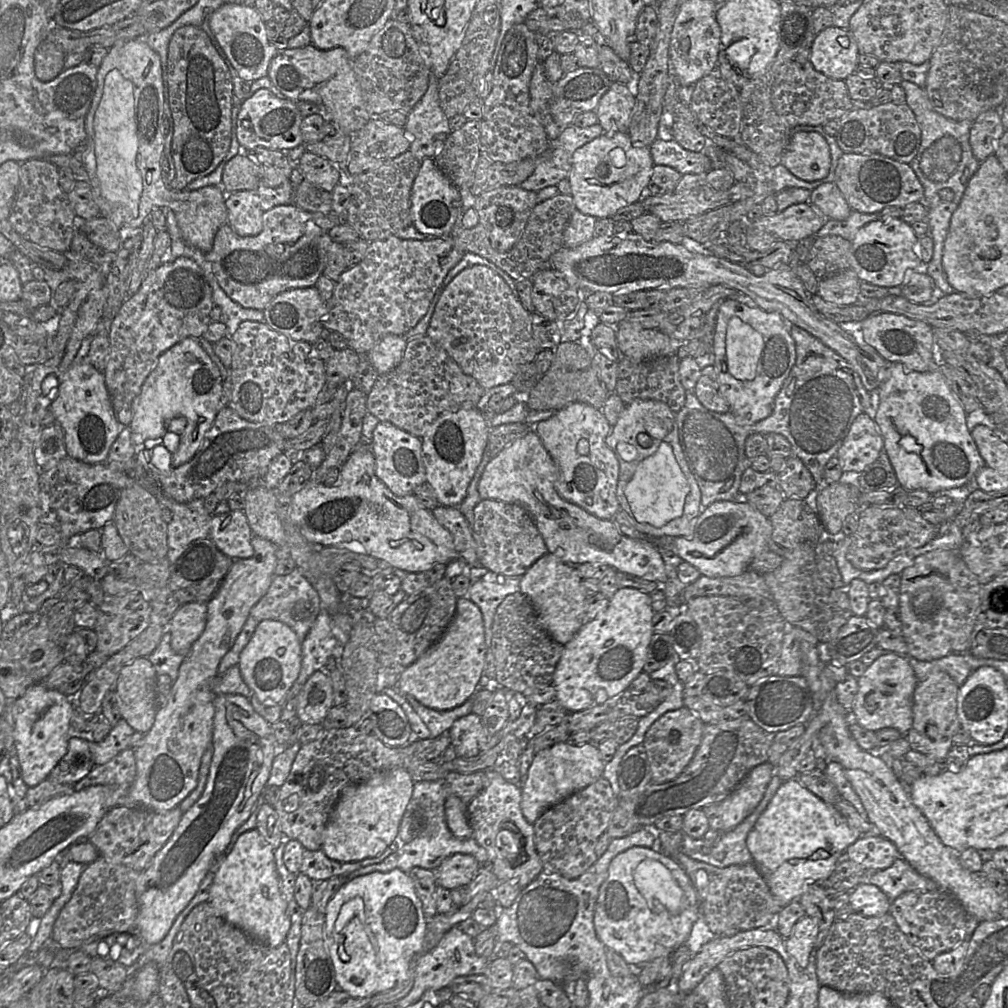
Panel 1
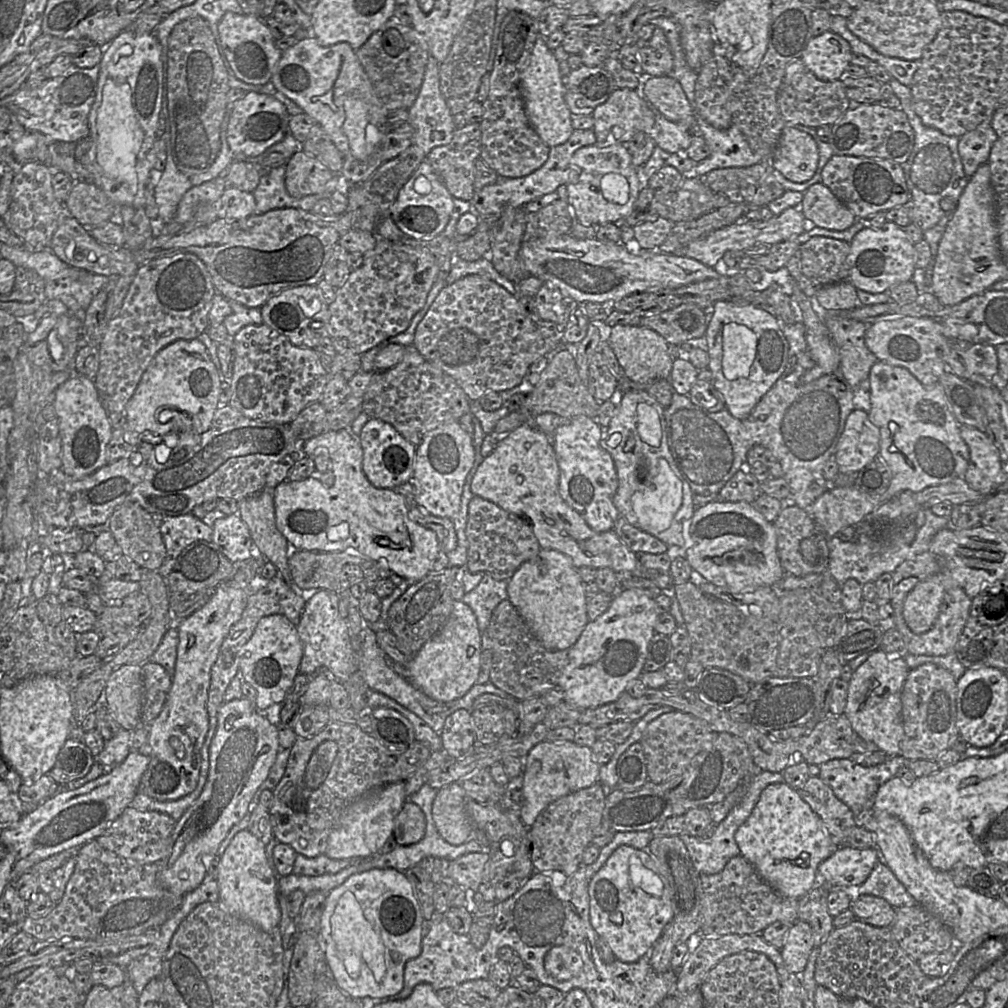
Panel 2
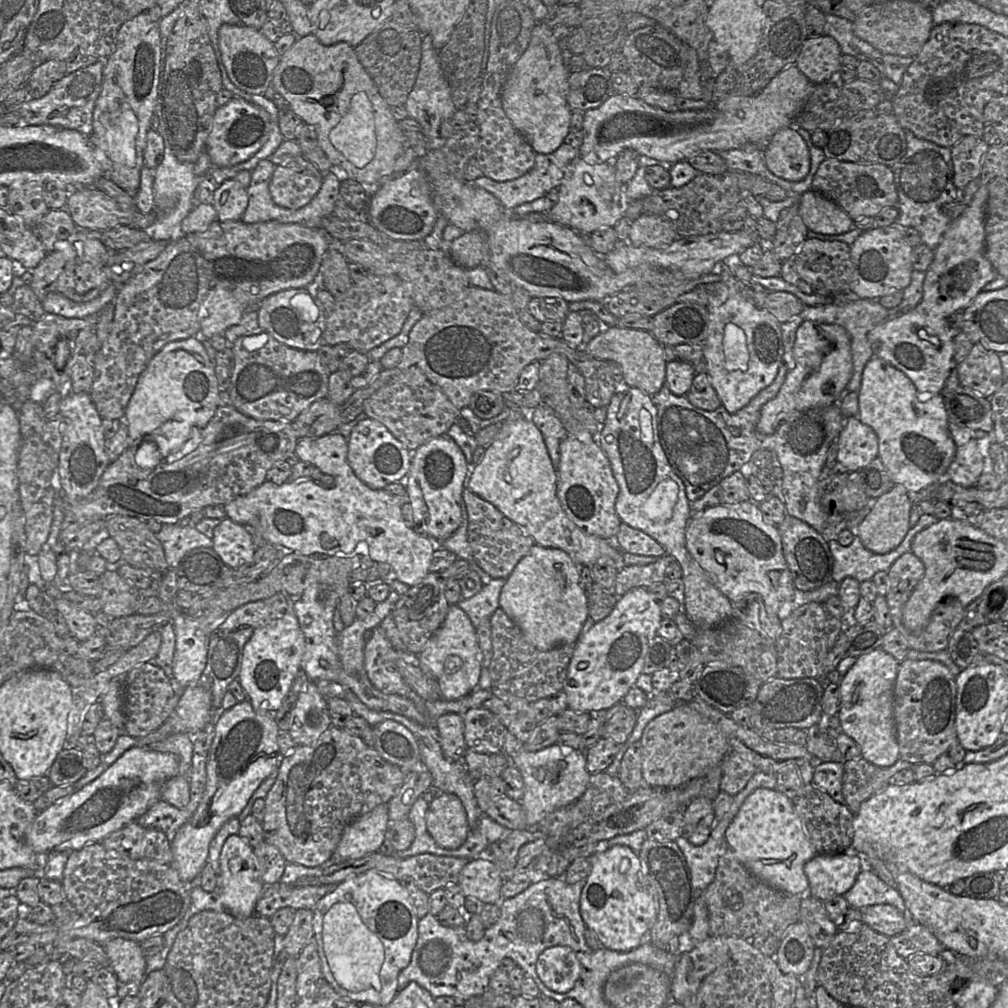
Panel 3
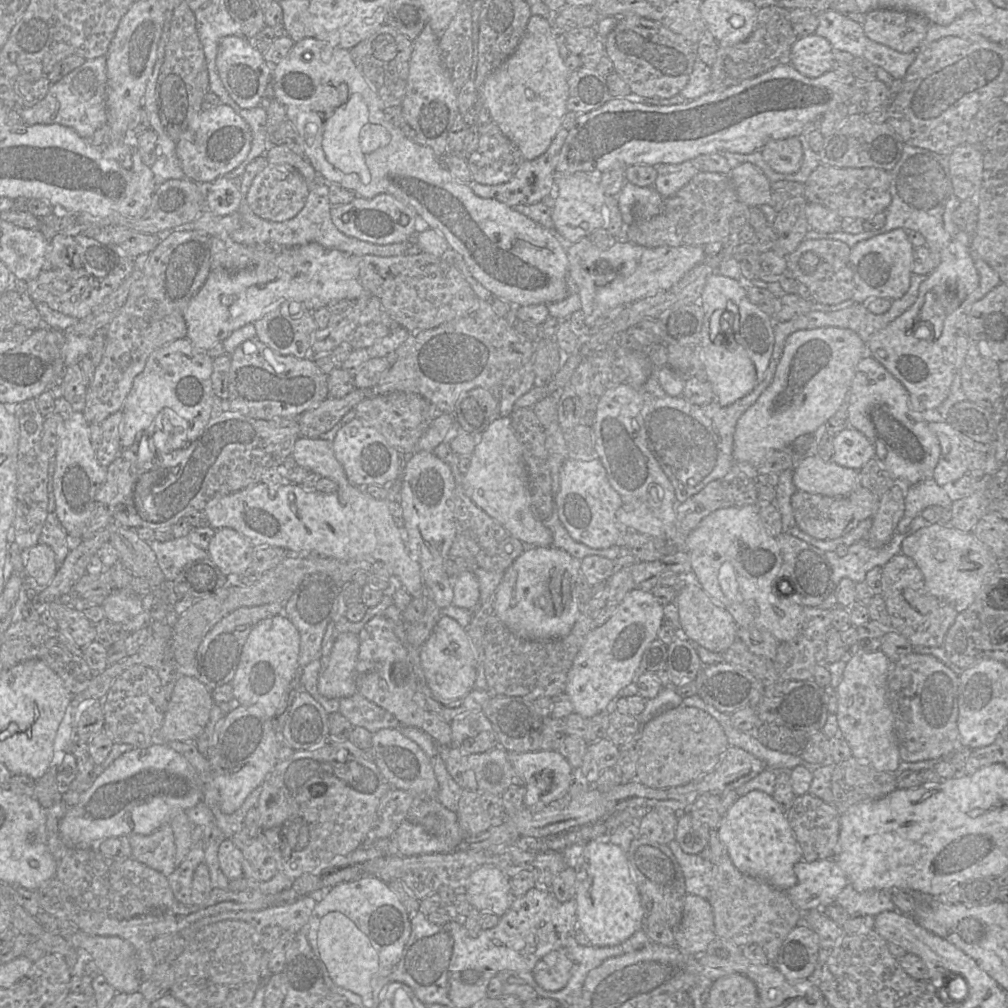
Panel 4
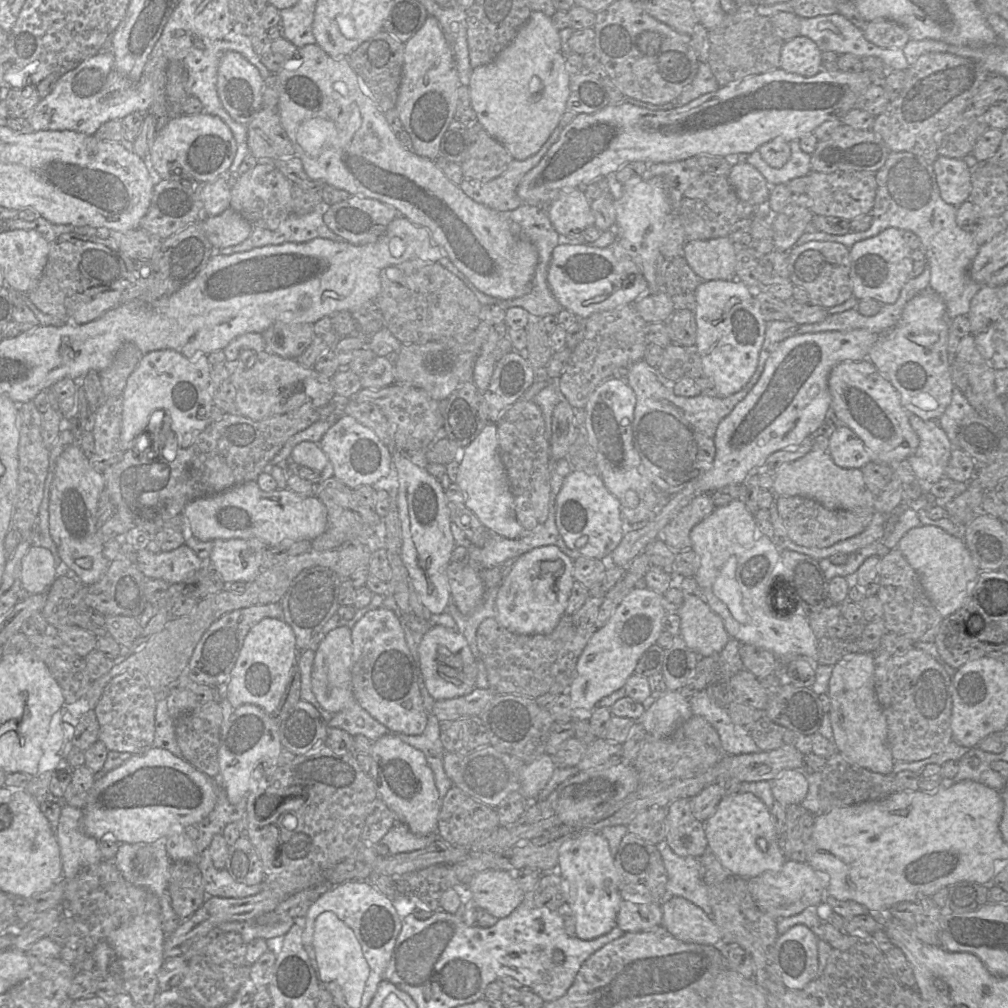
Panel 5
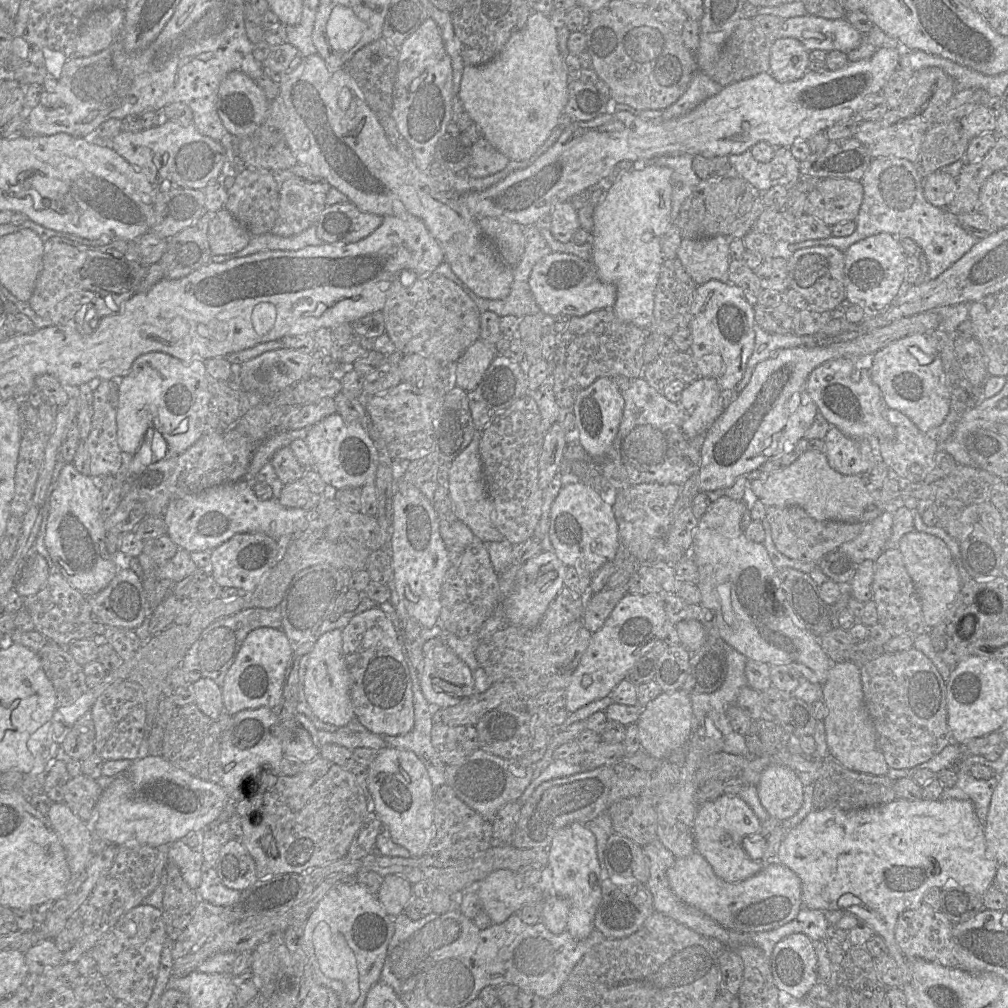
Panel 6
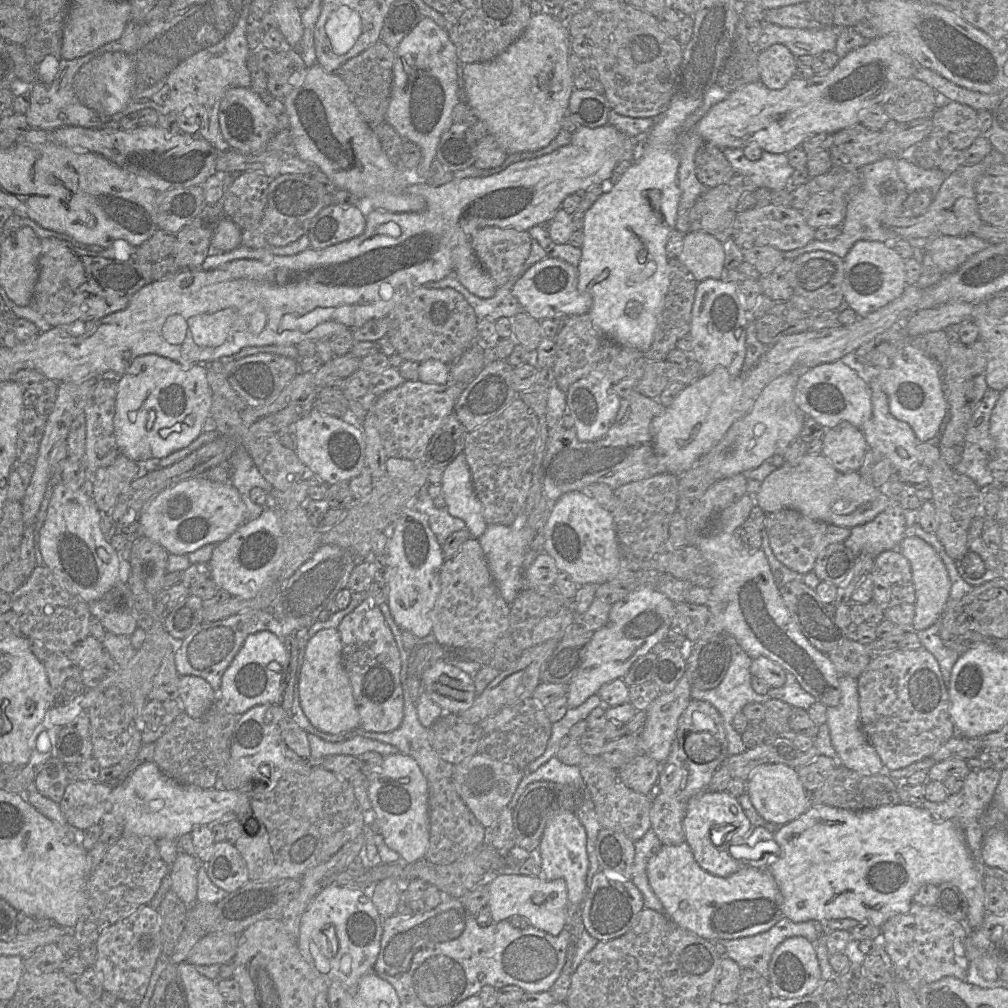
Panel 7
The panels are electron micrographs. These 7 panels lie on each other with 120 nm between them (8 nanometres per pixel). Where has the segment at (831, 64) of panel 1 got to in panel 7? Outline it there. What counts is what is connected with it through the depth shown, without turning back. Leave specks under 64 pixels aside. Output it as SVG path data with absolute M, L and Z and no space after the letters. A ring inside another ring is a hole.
M777 43L759 53L759 80L769 89L778 90L794 78L797 57L785 45Z

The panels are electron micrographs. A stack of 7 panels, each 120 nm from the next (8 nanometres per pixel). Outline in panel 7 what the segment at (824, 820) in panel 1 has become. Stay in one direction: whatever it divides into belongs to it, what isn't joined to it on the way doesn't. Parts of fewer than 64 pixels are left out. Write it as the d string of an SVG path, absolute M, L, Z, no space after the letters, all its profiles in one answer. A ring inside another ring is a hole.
M705 789L689 800L683 818L685 842L691 848L694 858L701 868L719 877L731 876L742 868L742 865L728 852L728 843L715 846L710 840L712 829L724 825L731 825L735 828L729 843L733 839L737 840L740 837L745 837L752 828L755 828L745 815L738 799L730 795L727 791L714 792Z

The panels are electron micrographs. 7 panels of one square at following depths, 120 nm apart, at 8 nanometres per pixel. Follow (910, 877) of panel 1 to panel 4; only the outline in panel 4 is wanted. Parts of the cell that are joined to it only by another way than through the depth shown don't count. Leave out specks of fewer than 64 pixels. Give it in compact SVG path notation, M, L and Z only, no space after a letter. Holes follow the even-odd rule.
M850 884L838 894L836 903L842 906L850 917L875 917L884 911L896 911L887 890L858 892Z

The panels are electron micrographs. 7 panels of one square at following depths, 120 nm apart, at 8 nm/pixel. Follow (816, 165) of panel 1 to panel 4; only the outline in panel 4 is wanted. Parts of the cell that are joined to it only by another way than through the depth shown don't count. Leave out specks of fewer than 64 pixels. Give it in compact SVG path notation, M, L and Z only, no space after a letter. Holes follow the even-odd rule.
M799 136L770 141L760 151L767 165L778 173L792 174L802 165L803 150Z

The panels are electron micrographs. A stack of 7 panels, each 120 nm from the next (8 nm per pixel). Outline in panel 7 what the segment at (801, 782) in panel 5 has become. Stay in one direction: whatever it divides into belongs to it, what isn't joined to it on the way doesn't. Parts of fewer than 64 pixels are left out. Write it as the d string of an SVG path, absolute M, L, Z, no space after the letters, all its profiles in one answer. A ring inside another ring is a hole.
M763 764L756 767L746 780L746 793L765 821L779 825L796 820L810 807L808 792L804 789L797 770L784 764Z

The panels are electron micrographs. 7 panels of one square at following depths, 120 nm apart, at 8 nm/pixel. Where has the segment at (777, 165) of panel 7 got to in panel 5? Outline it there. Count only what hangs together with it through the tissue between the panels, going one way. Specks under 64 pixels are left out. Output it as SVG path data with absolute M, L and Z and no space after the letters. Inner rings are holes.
M799 140L789 142L791 155L789 160L780 168L769 166L761 157L758 150L749 154L739 154L730 157L731 162L744 162L754 166L767 180L770 186L786 184L789 181L807 176L811 172L811 155L805 153Z

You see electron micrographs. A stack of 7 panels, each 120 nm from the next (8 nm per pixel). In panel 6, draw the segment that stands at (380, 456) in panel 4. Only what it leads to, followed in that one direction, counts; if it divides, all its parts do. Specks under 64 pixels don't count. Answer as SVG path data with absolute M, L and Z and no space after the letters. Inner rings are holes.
M335 412L310 426L303 440L312 455L313 469L327 485L360 488L368 480L375 480L378 450L359 422L347 422Z

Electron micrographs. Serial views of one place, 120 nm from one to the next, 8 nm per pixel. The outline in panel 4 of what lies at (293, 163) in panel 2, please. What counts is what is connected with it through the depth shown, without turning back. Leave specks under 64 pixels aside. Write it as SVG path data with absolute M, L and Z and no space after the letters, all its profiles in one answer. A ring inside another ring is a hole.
M268 164L253 179L245 199L257 216L269 221L281 222L293 218L301 211L309 191L305 179L299 173Z

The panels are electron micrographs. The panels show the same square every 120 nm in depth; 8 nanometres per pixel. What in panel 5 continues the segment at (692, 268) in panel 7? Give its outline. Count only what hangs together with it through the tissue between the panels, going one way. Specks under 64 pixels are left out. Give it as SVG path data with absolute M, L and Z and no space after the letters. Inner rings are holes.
M728 236L688 241L682 256L701 280L736 279L736 249Z

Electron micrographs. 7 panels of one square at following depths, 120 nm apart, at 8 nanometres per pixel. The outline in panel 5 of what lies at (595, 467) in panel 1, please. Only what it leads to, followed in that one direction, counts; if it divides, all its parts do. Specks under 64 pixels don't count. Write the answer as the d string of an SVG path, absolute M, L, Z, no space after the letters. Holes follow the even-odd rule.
M571 471L565 478L555 502L556 526L569 549L578 550L581 556L598 560L616 549L624 536L621 505L606 488L600 475ZM583 535L588 537L587 543L577 549L576 541Z

